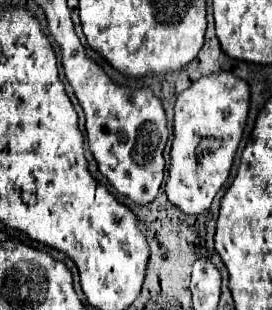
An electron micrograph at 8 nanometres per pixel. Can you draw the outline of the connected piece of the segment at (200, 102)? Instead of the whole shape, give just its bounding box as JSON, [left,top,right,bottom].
[169,72,251,214]

